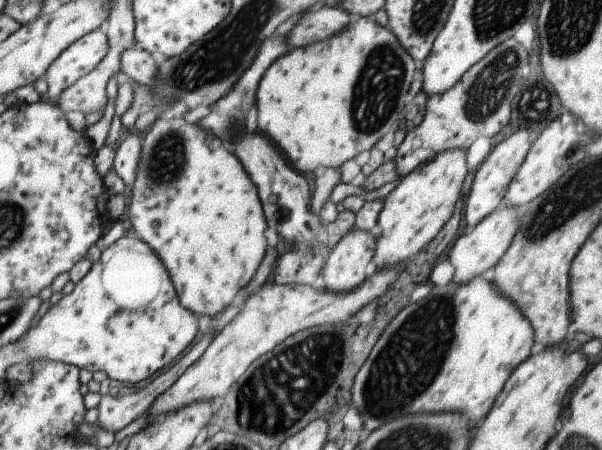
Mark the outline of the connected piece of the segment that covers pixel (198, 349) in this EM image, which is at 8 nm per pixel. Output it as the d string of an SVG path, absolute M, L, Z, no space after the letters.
M204 332L201 340L194 344L185 354L185 356L181 356L181 360L177 362L172 368L169 368L167 372L163 375L156 378L151 384L146 386L142 390L135 391L133 393L127 393L123 396L109 396L108 394L101 396L101 402L99 402L99 406L97 406L98 417L96 422L99 422L105 430L109 430L109 432L119 432L123 428L126 428L131 424L131 422L135 422L137 420L137 416L141 416L147 408L151 407L151 404L155 401L156 397L159 397L161 394L164 394L187 370L205 354L207 348L209 348L211 342L217 335L212 335L210 332Z

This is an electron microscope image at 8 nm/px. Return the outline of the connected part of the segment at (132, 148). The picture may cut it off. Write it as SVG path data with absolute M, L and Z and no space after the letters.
M130 130L129 135L118 145L113 163L113 169L124 184L135 186L141 152L143 152L143 140L137 136L137 132Z

